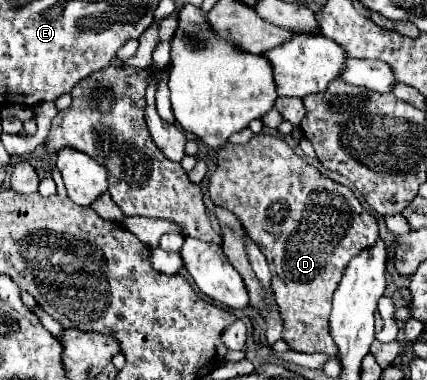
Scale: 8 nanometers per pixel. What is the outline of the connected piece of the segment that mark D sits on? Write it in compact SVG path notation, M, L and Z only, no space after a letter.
M260 132L246 144L224 144L224 148L218 150L218 168L210 178L208 190L216 206L236 214L248 236L258 242L270 264L272 288L284 320L282 340L298 352L322 352L326 356L336 356L336 342L332 340L328 328L332 294L338 288L340 276L350 258L376 242L378 222L374 214L360 204L350 188L324 178L312 164L290 148L284 136L278 134Z

